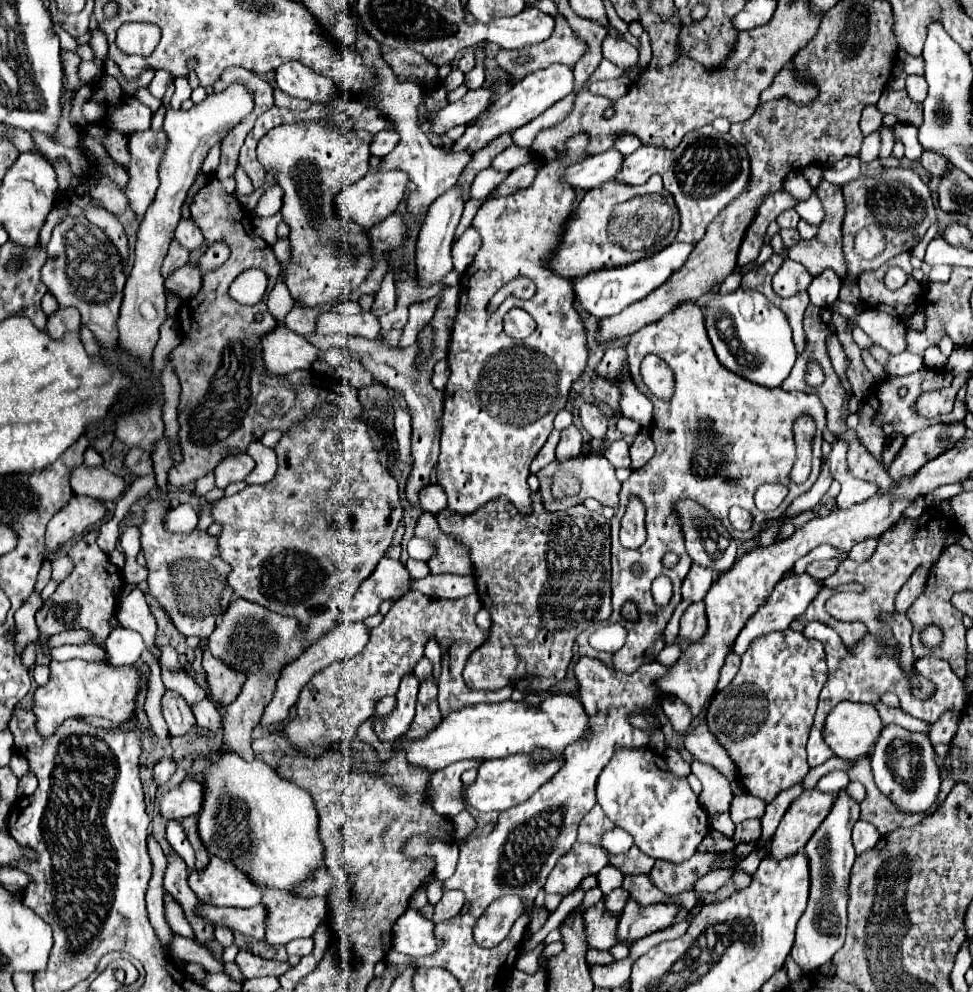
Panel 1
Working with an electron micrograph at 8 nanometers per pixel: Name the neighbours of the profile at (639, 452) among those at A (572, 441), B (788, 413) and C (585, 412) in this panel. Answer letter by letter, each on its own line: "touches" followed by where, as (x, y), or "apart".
A: apart
B: touches (652, 454)
C: apart

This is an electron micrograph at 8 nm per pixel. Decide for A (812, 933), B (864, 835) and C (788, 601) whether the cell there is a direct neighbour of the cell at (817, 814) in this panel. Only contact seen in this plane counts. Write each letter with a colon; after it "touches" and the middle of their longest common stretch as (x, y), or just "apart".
A: touches (822, 821)
B: apart
C: apart

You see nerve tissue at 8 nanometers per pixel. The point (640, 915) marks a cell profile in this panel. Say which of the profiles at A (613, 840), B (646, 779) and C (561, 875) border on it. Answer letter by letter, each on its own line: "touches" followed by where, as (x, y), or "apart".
A: apart
B: apart
C: apart

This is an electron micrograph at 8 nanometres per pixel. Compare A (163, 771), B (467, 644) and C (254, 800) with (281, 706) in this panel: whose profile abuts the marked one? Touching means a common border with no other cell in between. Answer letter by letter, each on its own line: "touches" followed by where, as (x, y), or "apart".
A: apart
B: touches (330, 664)
C: apart

